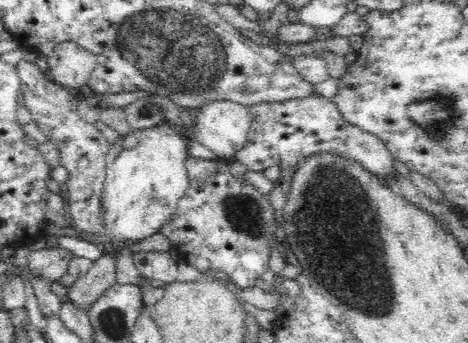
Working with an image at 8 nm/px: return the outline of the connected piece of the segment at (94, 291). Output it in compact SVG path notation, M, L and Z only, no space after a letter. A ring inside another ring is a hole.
M102 254L98 260L93 261L86 274L79 276L69 286L64 299L67 298L72 304L87 311L90 304L94 304L107 288L116 283L116 257Z

